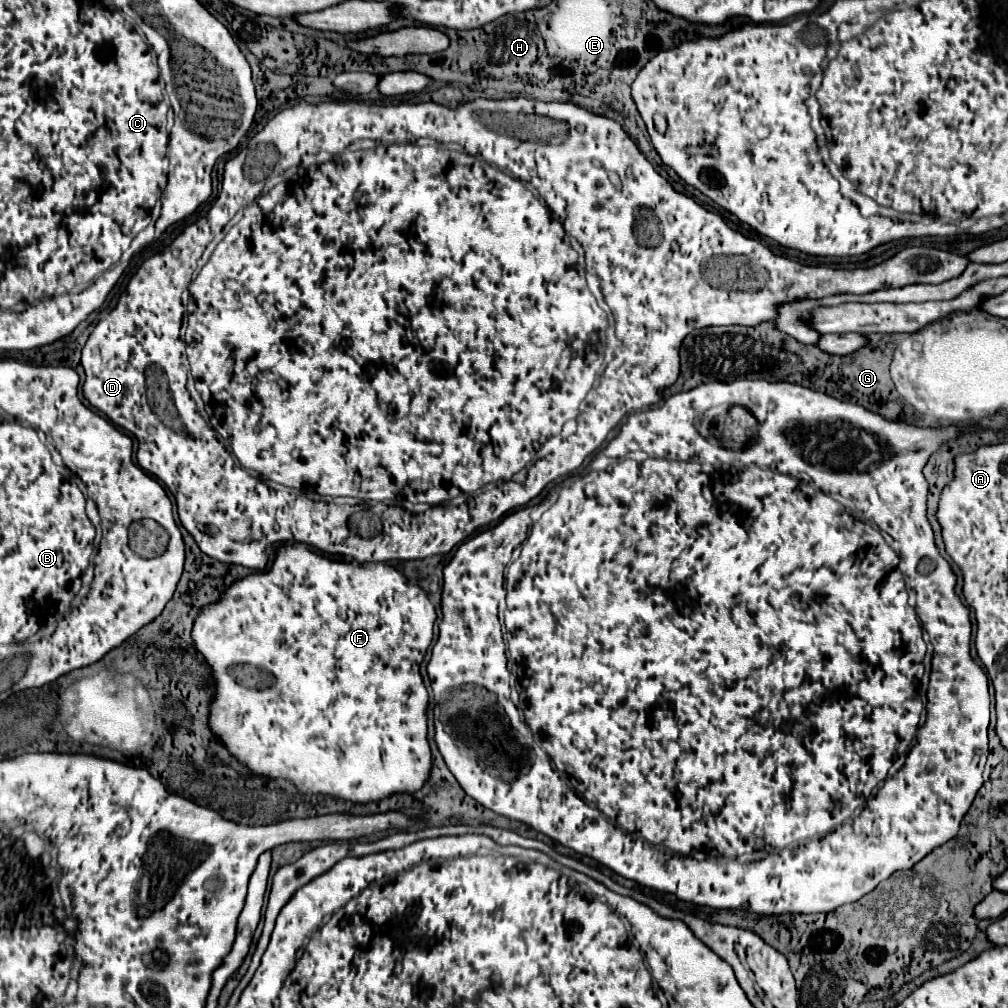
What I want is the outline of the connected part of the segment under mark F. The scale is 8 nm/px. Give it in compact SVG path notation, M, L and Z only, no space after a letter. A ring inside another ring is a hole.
M280 545L274 553L270 569L262 573L252 573L244 579L234 581L216 603L204 605L192 625L194 647L202 653L204 661L212 667L214 697L208 711L208 727L228 753L248 769L250 775L266 779L286 779L302 791L304 795L328 795L332 799L344 799L350 803L372 803L392 797L396 793L416 793L430 777L432 751L428 745L428 691L420 677L420 663L426 649L432 643L432 625L436 621L434 605L430 603L426 591L418 585L408 583L408 579L388 563L356 563L356 561L334 561L310 551L304 545ZM334 675L334 713L320 711L320 683Z

